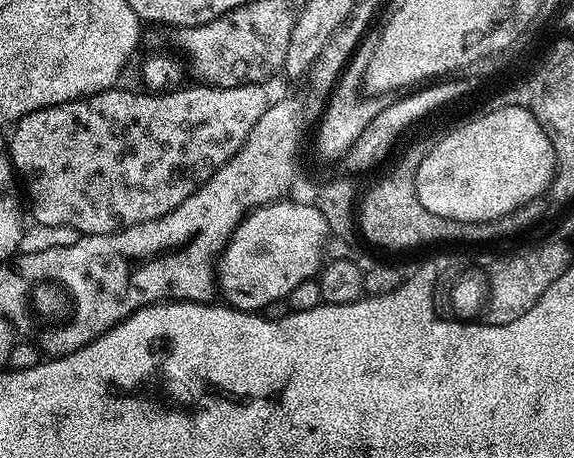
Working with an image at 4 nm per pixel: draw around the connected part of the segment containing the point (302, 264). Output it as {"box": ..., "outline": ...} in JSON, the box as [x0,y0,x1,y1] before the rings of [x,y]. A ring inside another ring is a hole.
{"box":[215,201,330,313],"outline":[[[278,201],[275,203],[266,203],[263,207],[254,207],[252,211],[246,214],[242,219],[240,225],[233,230],[233,235],[229,239],[229,243],[221,250],[221,254],[215,264],[215,287],[222,295],[224,302],[230,307],[236,307],[238,311],[247,311],[250,313],[257,313],[262,310],[265,305],[271,304],[280,298],[288,299],[291,289],[295,289],[295,285],[299,285],[303,281],[314,278],[318,274],[319,268],[323,263],[323,256],[325,255],[325,245],[327,236],[330,234],[328,225],[325,224],[322,213],[319,209],[314,207],[312,202],[307,203],[285,203],[289,201]]]}

